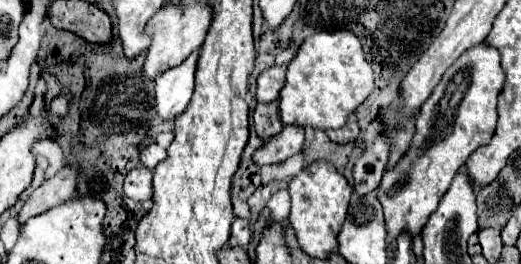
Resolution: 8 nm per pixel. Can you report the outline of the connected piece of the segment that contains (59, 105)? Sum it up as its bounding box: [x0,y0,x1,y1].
[51,96,69,116]

